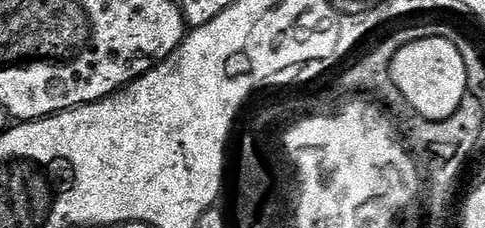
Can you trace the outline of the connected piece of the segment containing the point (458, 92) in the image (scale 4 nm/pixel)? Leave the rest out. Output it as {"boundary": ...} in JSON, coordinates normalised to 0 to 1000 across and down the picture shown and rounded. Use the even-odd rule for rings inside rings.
{"boundary":[[[868,154],[860,158],[856,171],[858,180],[845,184],[843,197],[827,193],[823,211],[819,211],[812,259],[808,263],[808,342],[812,346],[812,364],[821,382],[821,399],[825,404],[827,425],[833,425],[837,434],[837,452],[862,504],[870,504],[872,513],[887,522],[889,531],[915,531],[920,522],[928,522],[928,513],[944,487],[946,456],[967,421],[963,390],[961,276],[955,272],[953,241],[944,206],[940,202],[938,180],[915,167],[874,167]]]}

